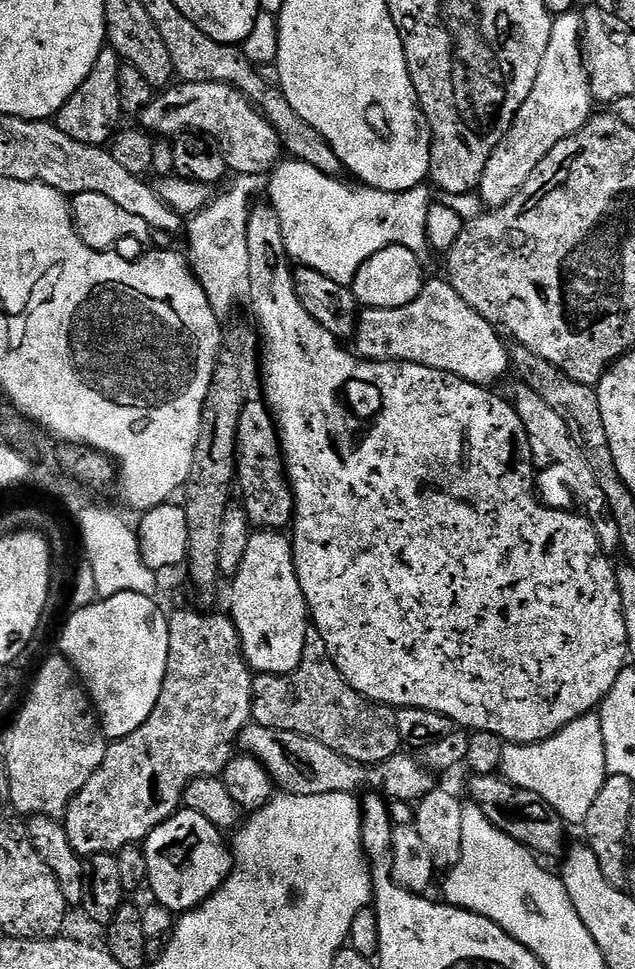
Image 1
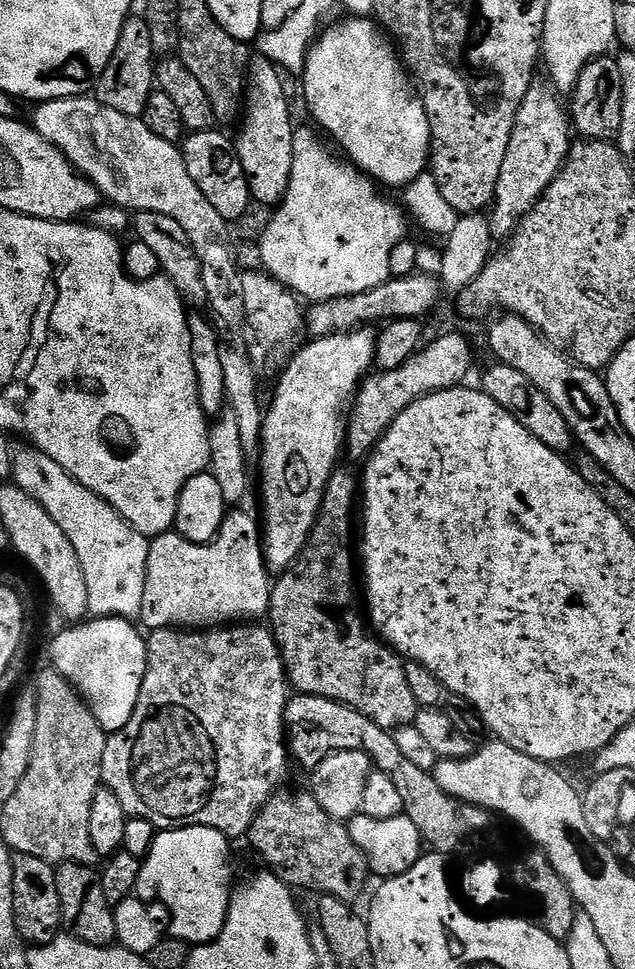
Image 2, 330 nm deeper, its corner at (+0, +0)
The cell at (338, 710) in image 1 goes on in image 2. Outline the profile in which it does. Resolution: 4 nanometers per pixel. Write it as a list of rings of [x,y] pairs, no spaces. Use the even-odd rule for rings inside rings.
[[[337,467],[322,494],[320,513],[300,559],[273,583],[267,619],[272,620],[270,628],[280,646],[286,679],[297,693],[349,704],[370,722],[395,730],[415,721],[418,705],[406,682],[405,661],[373,635],[361,609],[356,609],[358,568],[352,565],[352,519],[357,519],[361,492],[357,473]]]

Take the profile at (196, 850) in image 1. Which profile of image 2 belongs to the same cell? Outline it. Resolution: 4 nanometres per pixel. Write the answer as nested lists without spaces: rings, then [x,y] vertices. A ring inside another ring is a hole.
[[[206,826],[189,828],[169,828],[157,831],[152,849],[144,857],[140,866],[140,877],[136,883],[139,899],[152,902],[157,896],[168,907],[172,915],[171,935],[184,940],[189,946],[210,944],[220,936],[228,917],[228,906],[232,903],[234,883],[232,884],[232,848],[229,837],[218,830]]]

